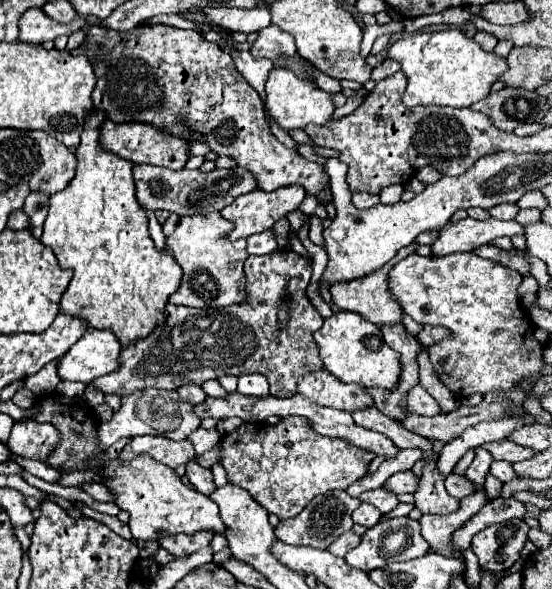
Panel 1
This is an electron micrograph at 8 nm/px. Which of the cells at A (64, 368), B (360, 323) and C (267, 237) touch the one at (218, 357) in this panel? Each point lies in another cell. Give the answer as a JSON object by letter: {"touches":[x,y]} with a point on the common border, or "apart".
{"A":{"touches":[109,372]},"B":{"touches":[317,344]},"C":{"touches":[264,254]}}

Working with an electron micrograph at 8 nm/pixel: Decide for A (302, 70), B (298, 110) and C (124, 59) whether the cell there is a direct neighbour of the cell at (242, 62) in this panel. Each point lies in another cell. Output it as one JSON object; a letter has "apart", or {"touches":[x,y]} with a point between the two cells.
{"A":{"touches":[261,58]},"B":{"touches":[265,84]},"C":{"touches":[244,77]}}

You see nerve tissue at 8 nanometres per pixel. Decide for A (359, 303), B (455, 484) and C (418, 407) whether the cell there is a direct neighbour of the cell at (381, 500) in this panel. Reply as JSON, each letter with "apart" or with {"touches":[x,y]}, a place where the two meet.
{"A":"apart","B":"apart","C":"apart"}

